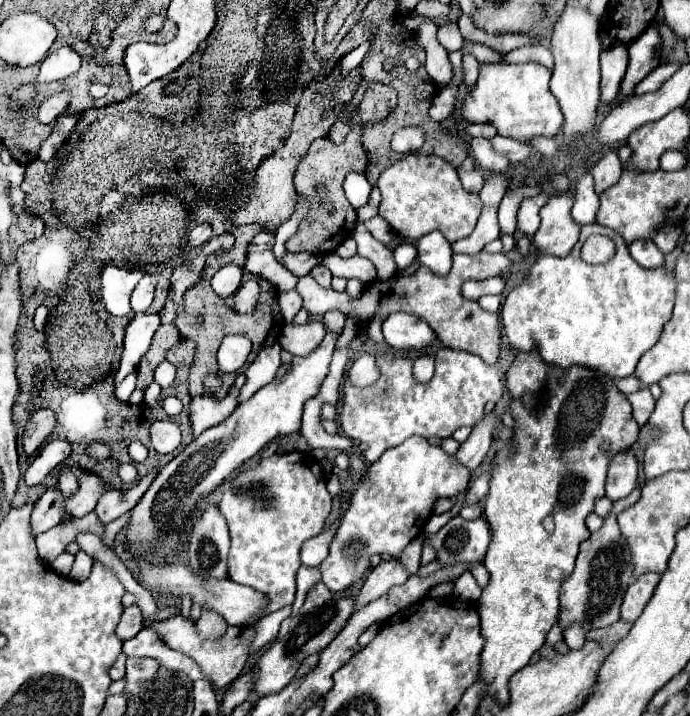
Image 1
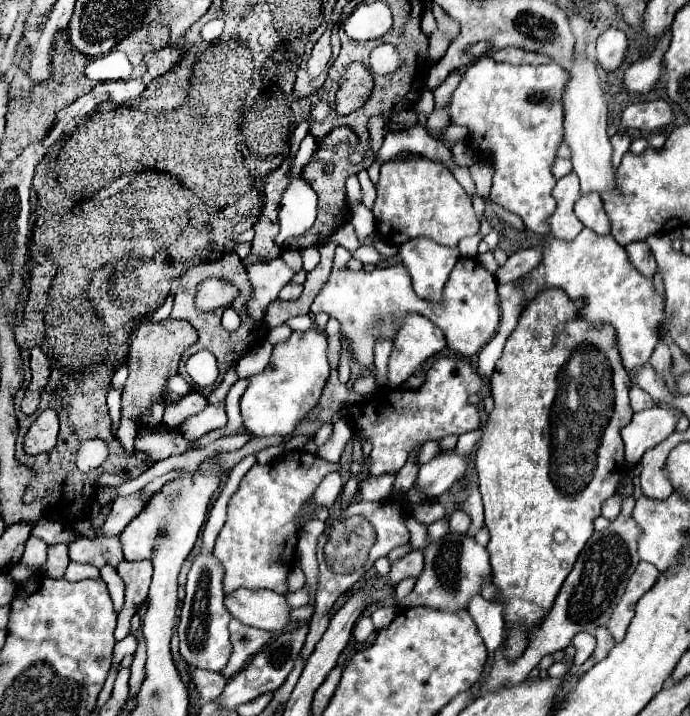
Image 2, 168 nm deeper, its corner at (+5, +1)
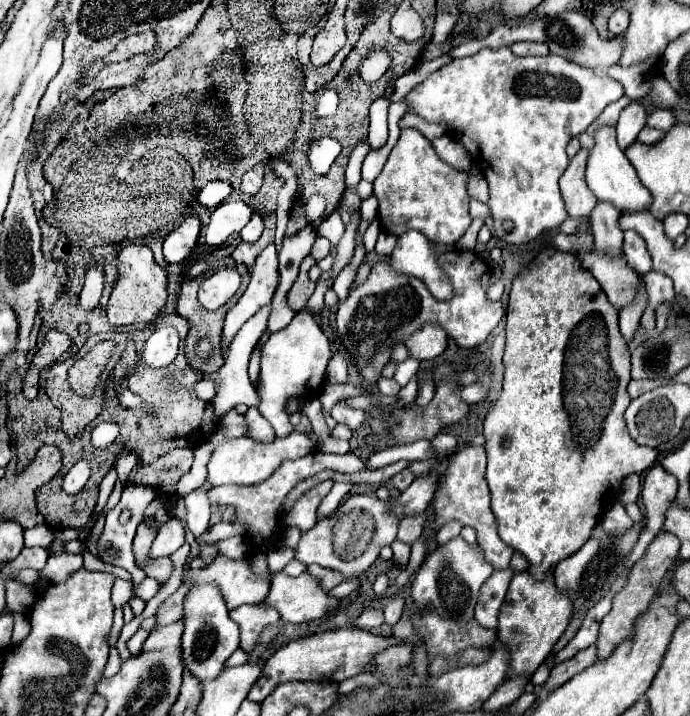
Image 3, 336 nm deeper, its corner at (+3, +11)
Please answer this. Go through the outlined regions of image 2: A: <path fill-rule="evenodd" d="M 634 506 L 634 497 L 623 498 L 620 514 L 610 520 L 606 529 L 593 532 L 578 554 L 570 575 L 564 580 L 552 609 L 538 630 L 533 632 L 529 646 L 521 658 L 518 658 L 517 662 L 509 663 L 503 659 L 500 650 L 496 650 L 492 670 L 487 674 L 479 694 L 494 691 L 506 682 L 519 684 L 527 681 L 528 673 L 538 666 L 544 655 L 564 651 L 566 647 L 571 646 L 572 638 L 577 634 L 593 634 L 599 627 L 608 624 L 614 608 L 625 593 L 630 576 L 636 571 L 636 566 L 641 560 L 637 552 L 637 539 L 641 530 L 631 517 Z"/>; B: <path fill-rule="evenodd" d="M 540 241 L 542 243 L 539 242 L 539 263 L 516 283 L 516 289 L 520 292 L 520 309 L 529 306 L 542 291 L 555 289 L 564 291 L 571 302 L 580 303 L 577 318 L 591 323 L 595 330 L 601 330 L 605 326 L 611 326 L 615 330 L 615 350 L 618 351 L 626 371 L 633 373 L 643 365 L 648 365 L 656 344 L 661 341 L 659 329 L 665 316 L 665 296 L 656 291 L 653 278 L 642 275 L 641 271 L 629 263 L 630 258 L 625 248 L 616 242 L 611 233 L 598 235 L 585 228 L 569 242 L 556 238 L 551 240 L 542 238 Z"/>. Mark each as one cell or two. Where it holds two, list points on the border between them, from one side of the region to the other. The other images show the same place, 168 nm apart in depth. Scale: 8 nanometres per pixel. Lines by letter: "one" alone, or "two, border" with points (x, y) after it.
A: one
B: one

